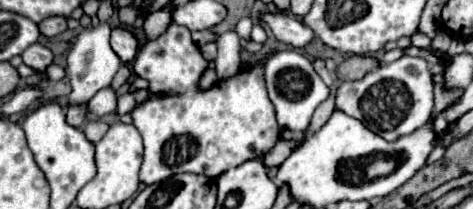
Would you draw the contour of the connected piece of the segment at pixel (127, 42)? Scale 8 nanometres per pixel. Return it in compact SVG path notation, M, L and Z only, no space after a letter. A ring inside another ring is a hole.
M118 27L118 29L112 29L112 49L116 51L116 55L120 55L120 59L124 63L130 63L134 61L136 57L136 51L138 51L138 41L134 37L134 33L130 33L128 29L124 27Z

